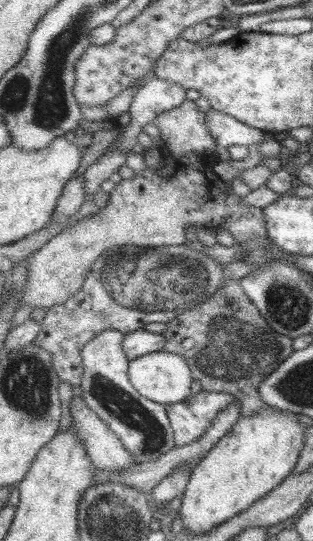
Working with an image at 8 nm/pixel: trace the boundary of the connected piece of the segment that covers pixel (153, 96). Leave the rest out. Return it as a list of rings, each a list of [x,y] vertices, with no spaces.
[[[154,75],[146,77],[146,81],[135,91],[129,104],[129,124],[123,128],[122,137],[112,148],[120,152],[130,152],[143,125],[152,123],[152,119],[158,114],[178,107],[182,101],[185,101],[185,90],[182,87],[162,81]]]

